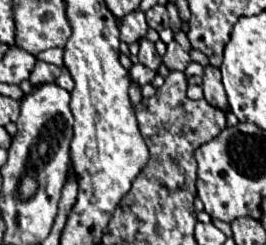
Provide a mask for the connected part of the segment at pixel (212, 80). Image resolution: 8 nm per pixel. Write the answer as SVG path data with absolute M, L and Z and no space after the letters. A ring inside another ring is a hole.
M207 66L205 68L205 76L203 76L203 92L205 92L205 100L223 110L223 112L229 112L229 106L227 106L227 96L225 96L225 90L223 90L223 84L221 84L221 72L219 68L215 66Z

